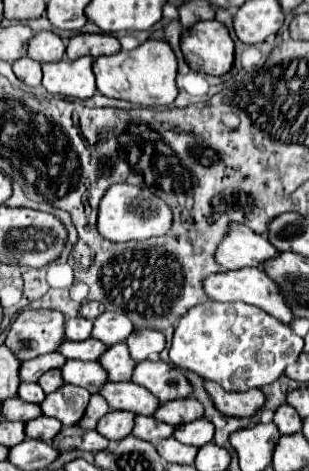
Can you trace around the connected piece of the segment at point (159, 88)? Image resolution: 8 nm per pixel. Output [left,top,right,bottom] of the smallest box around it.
[92,40,178,106]

